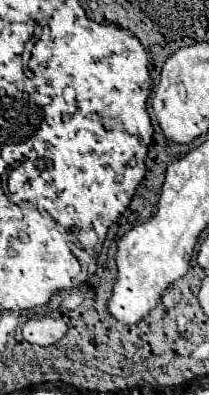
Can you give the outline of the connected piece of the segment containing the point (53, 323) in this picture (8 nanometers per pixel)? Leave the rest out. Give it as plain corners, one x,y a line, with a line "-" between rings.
39,317
23,323
23,337
31,345
51,345
67,333
67,323
61,317

